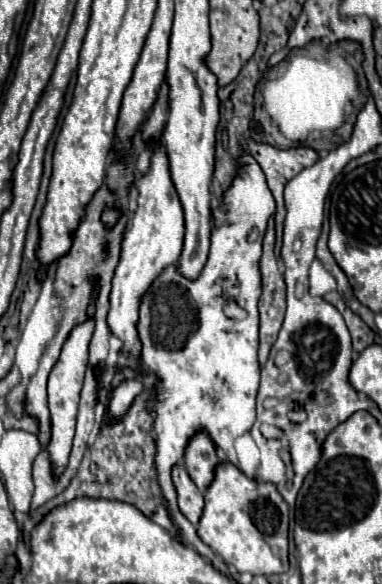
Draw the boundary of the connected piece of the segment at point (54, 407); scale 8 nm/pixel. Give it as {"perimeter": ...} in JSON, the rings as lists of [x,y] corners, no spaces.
{"perimeter":[[[87,320],[85,324],[79,324],[71,330],[67,342],[63,344],[61,358],[55,364],[55,368],[49,374],[49,412],[51,412],[51,442],[47,446],[49,456],[55,466],[55,476],[59,476],[67,464],[69,452],[71,452],[71,440],[75,434],[75,414],[77,414],[77,402],[79,392],[83,384],[83,374],[87,368],[87,346],[89,338],[93,334],[93,320]]]}

